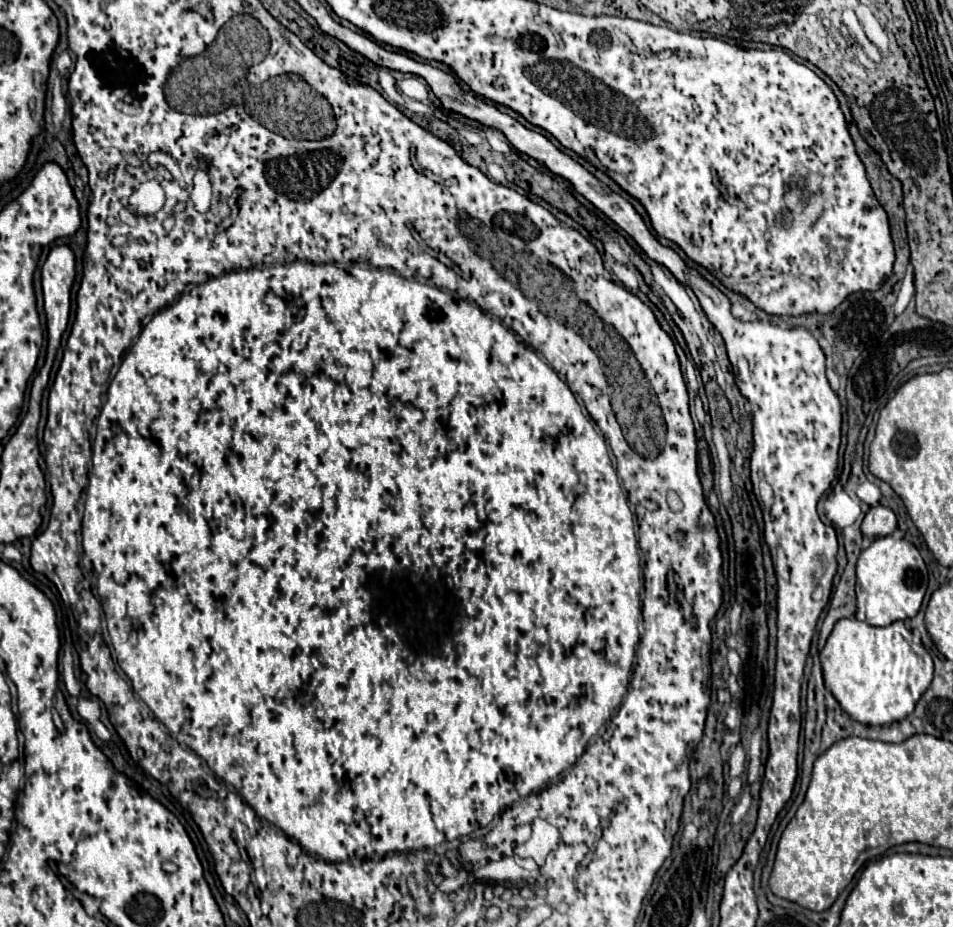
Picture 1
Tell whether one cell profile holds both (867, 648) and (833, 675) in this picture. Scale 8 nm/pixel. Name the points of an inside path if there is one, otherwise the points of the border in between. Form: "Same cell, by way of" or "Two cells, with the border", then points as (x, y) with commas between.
Same cell, by way of (857, 653), (836, 676)

